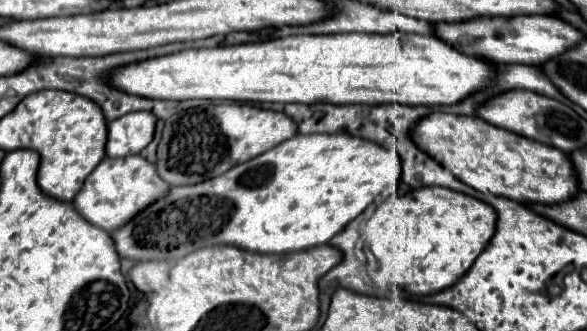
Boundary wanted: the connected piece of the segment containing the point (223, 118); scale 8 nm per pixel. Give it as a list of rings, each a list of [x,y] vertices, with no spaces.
[[[205,104],[173,114],[157,148],[157,174],[171,186],[199,184],[243,164],[295,136],[295,124],[281,112],[249,104]]]

